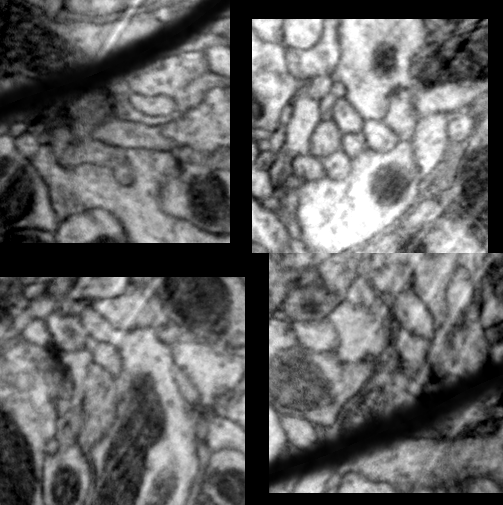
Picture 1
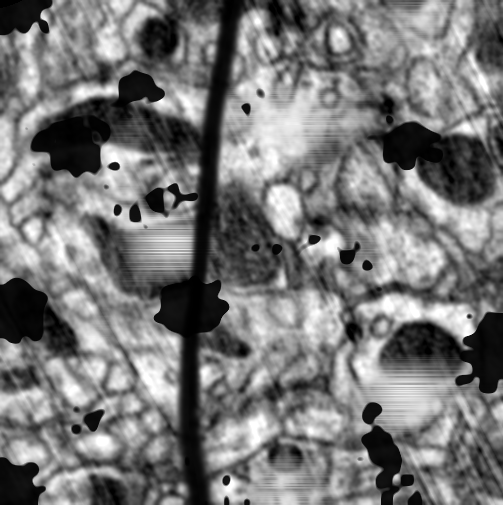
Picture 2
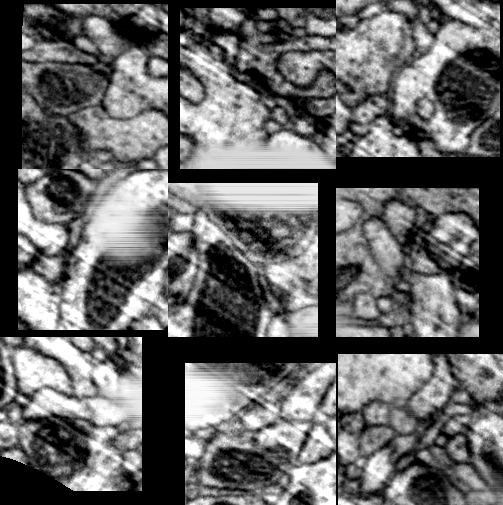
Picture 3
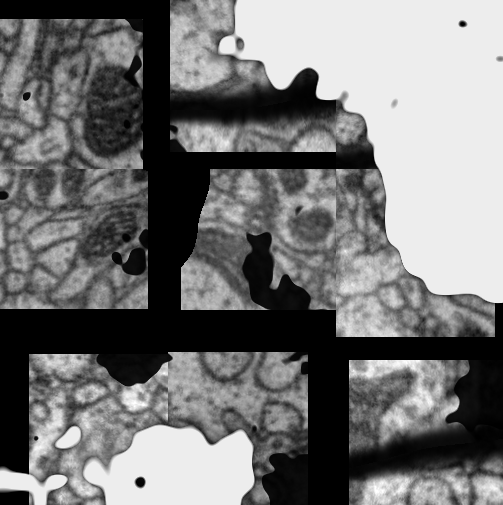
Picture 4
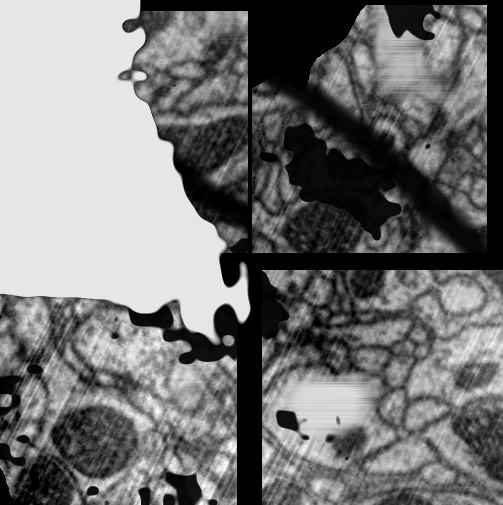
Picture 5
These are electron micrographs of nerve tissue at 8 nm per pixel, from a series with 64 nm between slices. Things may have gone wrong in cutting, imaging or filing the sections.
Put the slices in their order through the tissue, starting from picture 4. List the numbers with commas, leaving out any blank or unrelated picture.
4, 2, 3, 5, 1

